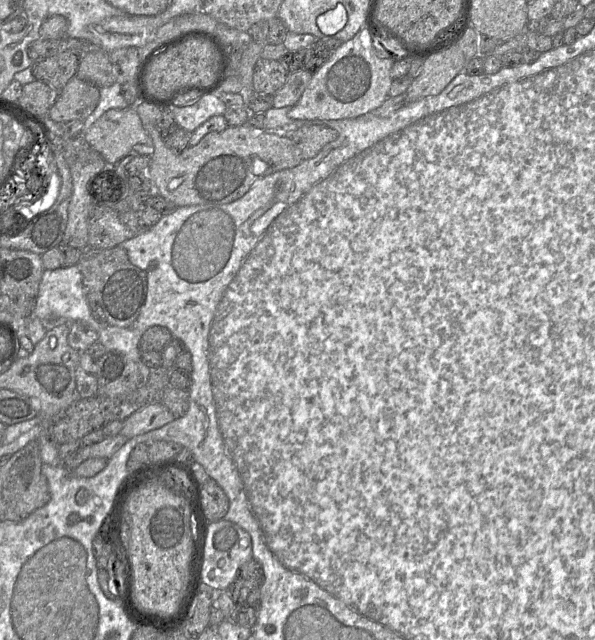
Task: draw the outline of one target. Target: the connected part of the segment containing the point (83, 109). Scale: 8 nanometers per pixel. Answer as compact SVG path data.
M75 75L61 90L47 116L57 123L84 121L97 107L99 98L100 88Z

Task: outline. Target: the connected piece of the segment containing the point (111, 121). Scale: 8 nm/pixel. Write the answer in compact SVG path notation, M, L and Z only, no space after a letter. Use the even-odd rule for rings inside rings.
M135 107L110 109L96 120L87 131L84 131L83 124L82 137L103 157L108 165L120 158L125 158L137 144L152 145L151 138L146 132Z

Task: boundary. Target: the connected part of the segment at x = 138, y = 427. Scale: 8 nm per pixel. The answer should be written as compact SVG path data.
M161 401L151 402L123 421L120 434L130 439L158 429L173 421L174 418L172 412Z

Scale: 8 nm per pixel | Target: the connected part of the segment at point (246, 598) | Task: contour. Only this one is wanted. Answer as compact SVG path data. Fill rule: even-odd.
M251 556L239 566L234 581L226 591L229 592L234 603L258 610L264 582L263 567L256 558Z

